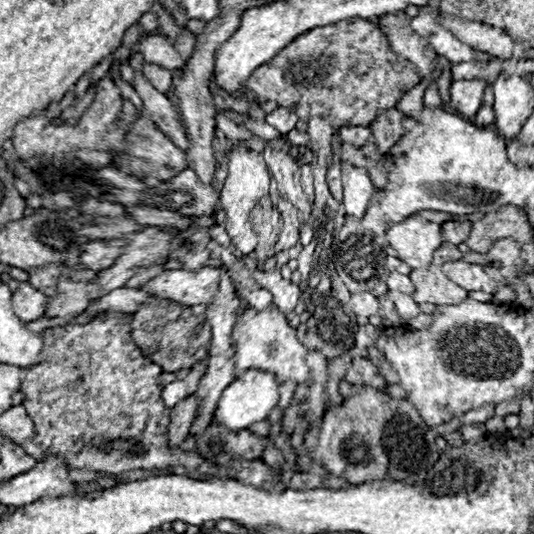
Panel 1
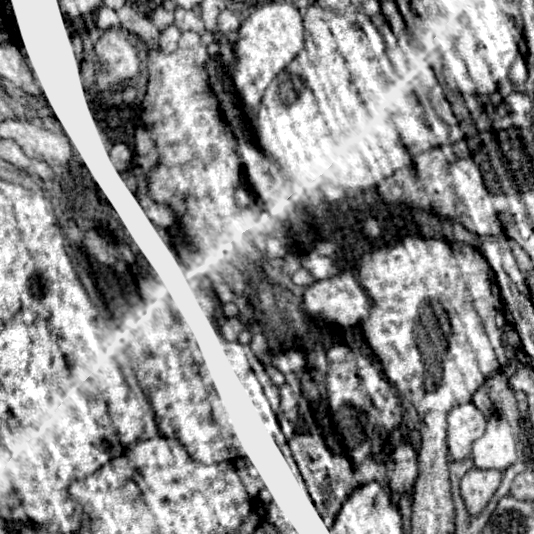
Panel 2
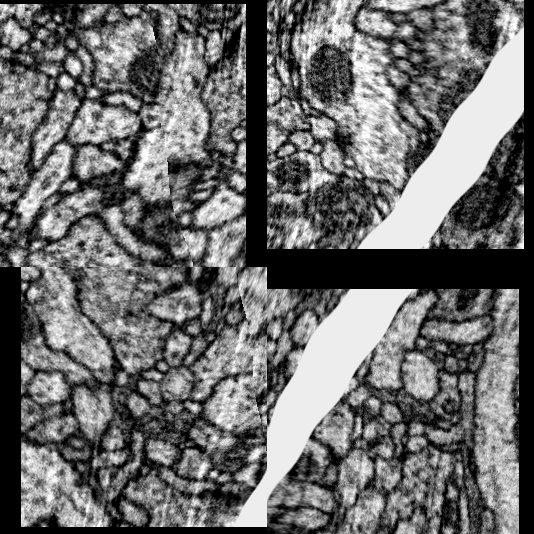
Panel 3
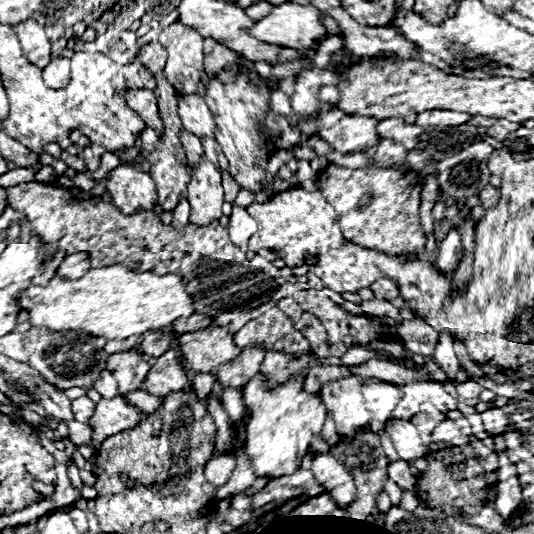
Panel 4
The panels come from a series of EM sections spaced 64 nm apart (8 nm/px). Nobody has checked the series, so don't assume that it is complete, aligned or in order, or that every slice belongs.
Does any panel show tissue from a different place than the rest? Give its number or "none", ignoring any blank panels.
2

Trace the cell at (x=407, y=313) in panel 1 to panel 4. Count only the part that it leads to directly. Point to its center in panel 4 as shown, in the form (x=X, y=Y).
(x=145, y=103)

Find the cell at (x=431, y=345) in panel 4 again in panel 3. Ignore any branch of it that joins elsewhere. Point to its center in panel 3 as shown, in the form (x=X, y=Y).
(x=149, y=389)

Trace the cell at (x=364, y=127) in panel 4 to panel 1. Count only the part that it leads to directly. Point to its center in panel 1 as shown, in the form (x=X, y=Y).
(x=196, y=287)

